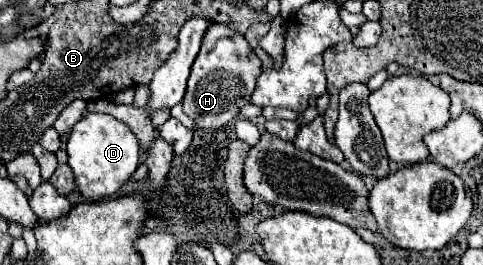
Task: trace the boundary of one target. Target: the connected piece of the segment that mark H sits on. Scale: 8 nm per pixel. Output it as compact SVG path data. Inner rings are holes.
M213 23L208 27L200 55L192 67L188 89L184 95L184 113L196 121L202 129L220 129L228 121L240 115L240 109L250 103L254 83L262 73L262 63L258 55L250 49L246 39L226 25Z

